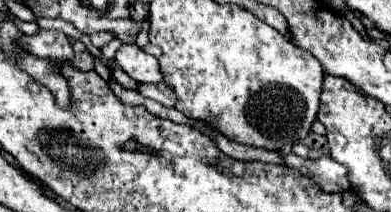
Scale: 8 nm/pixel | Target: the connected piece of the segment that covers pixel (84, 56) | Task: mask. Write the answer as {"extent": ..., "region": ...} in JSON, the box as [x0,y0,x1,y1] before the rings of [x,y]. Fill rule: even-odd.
{"extent":[71,53,93,71],"region":[[[75,53],[71,65],[79,71],[93,71],[93,55],[91,53]]]}

